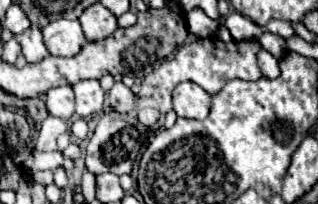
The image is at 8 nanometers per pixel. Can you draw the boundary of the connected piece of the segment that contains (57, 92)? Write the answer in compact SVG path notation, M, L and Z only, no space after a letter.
M56 86L46 92L46 108L52 116L70 120L74 116L74 94L70 86Z

